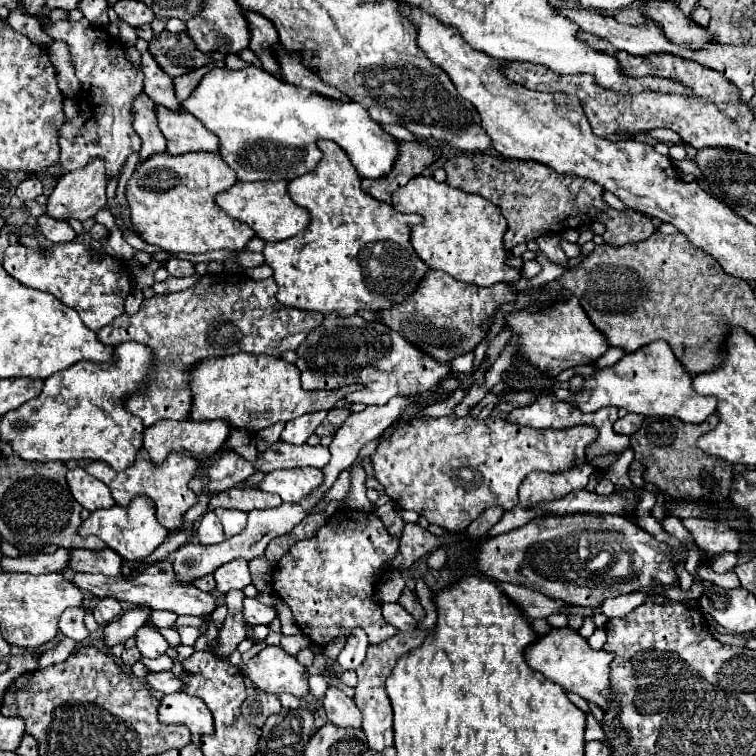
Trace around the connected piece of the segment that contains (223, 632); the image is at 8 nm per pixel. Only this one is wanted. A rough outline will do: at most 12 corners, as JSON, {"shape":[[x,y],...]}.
{"shape":[[226,593],[226,621],[220,629],[216,659],[228,661],[246,639],[240,613],[244,593]]}

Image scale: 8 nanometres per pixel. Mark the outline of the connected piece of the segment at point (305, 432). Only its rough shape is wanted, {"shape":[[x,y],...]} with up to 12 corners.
{"shape":[[312,413],[286,423],[282,439],[304,445],[326,413]]}

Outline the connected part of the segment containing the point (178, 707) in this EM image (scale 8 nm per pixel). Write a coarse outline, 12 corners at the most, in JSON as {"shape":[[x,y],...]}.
{"shape":[[188,693],[164,695],[158,717],[192,735],[212,735],[208,707]]}

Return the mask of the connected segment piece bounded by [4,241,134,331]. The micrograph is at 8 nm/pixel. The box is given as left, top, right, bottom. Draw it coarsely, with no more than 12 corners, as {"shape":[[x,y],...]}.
{"shape":[[70,241],[4,251],[4,269],[100,331],[134,283],[122,259]]}

